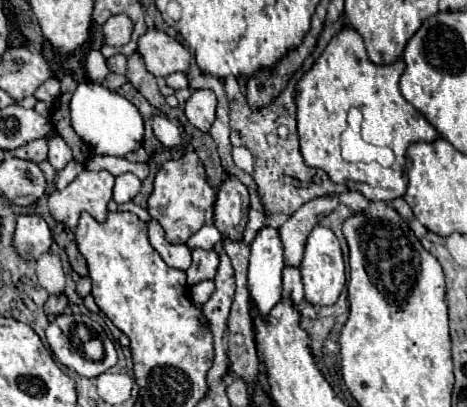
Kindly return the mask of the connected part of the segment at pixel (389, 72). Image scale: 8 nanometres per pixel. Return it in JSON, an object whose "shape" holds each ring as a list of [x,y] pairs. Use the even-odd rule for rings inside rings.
{"shape":[[[342,29],[296,85],[298,135],[306,165],[324,169],[332,181],[342,181],[350,191],[360,191],[368,201],[390,203],[404,197],[408,187],[408,145],[416,141],[434,143],[438,139],[438,131],[402,97],[402,73],[402,61],[396,61],[394,65],[374,65],[366,55],[362,37],[354,29]],[[370,161],[378,161],[382,167]]]}

